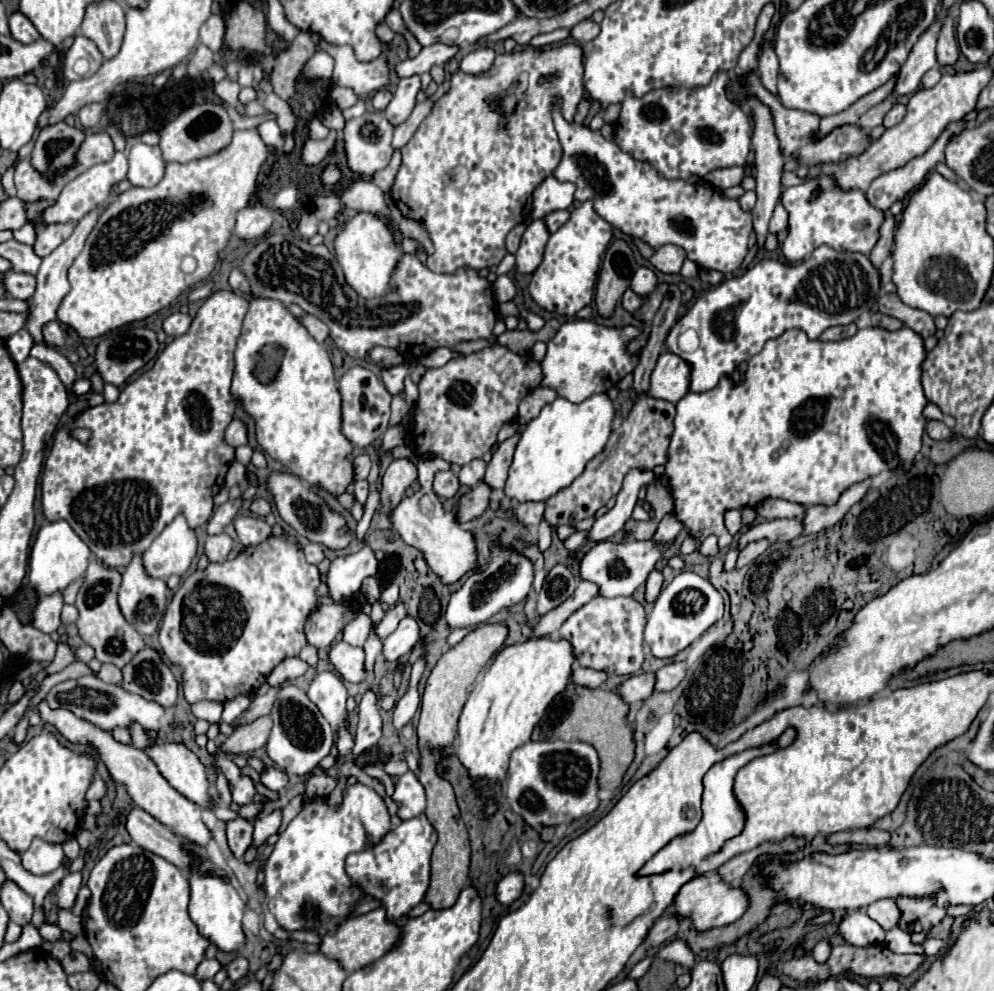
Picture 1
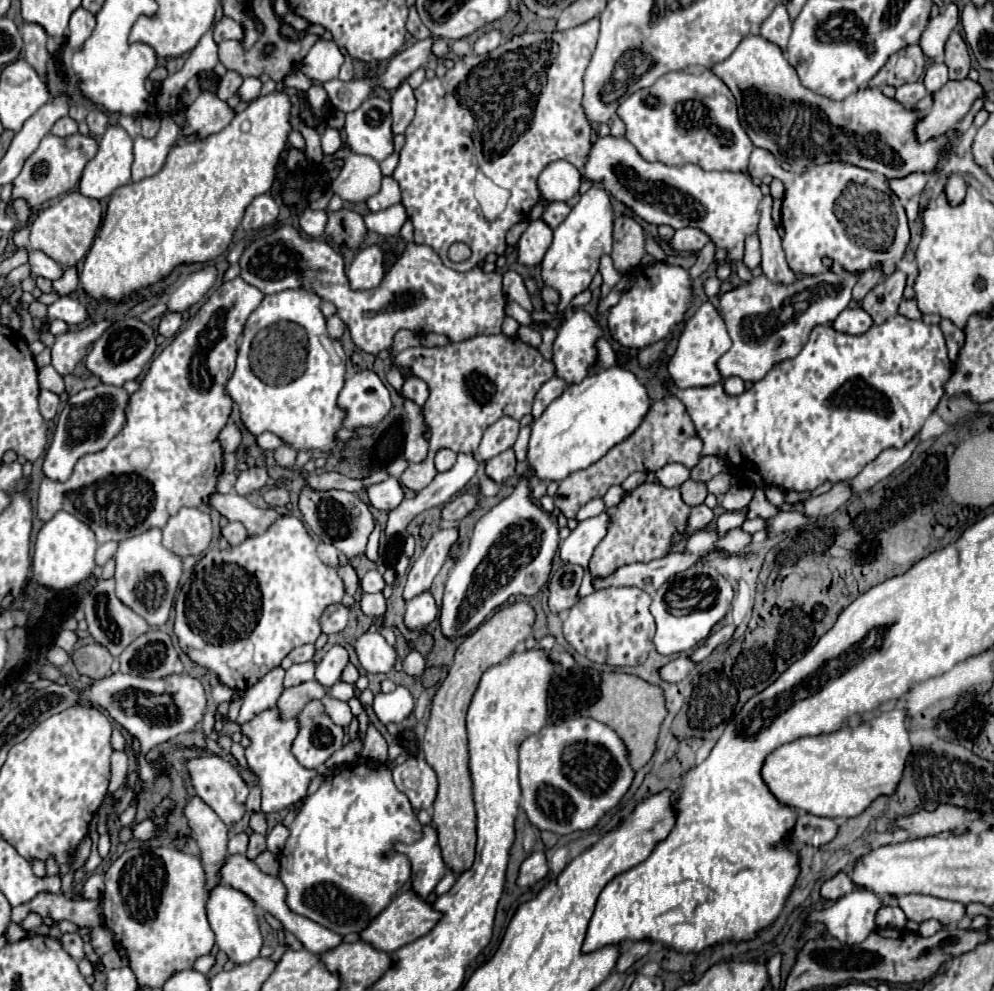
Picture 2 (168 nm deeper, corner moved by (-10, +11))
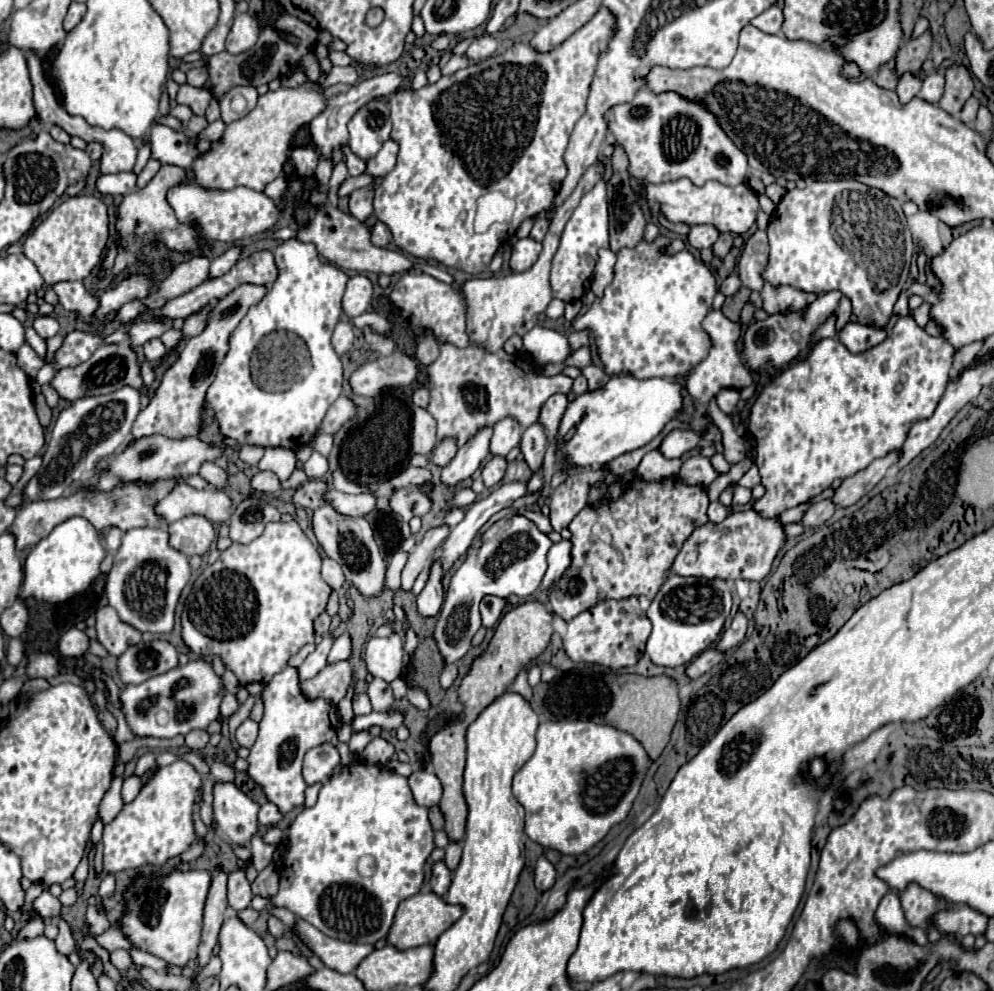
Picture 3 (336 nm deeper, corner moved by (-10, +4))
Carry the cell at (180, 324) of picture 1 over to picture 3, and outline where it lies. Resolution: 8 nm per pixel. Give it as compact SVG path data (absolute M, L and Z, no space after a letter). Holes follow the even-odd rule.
M159 338L149 340L147 344L143 344L143 348L145 348L145 356L147 356L147 360L159 360L159 358L167 352L165 344L163 344Z

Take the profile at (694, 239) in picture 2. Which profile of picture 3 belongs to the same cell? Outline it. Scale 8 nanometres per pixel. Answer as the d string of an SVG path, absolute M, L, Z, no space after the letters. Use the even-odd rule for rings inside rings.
M701 224L701 226L693 226L687 234L687 244L691 244L693 248L701 250L701 248L711 248L715 244L715 240L719 238L717 228Z

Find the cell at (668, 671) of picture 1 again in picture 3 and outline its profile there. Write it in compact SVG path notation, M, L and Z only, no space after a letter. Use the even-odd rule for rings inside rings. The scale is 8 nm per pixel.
M737 612L735 618L733 618L733 622L731 622L731 626L723 632L723 636L721 636L721 640L717 642L715 648L719 652L731 650L733 646L737 646L745 638L745 632L747 632L747 618L741 612Z

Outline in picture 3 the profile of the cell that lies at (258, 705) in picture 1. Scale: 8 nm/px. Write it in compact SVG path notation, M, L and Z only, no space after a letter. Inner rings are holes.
M325 634L323 640L321 640L321 644L317 644L317 650L315 650L313 654L309 654L309 656L305 658L305 662L297 668L301 682L303 682L303 680L309 680L311 676L319 674L319 672L325 668L325 664L327 664L327 654L329 654L329 650L331 650L331 644L333 644L331 636Z

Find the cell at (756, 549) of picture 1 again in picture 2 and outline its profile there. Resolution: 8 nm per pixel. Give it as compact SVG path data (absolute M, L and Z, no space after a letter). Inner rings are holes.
M787 511L787 513L779 513L777 517L773 517L769 521L769 533L777 535L783 531L791 531L801 527L807 521L807 517L801 511Z

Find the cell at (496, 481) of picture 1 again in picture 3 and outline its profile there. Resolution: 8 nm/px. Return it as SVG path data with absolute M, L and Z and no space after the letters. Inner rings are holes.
M493 456L485 466L483 466L483 482L487 488L493 488L501 482L501 478L505 476L505 468L507 468L507 460L503 456Z

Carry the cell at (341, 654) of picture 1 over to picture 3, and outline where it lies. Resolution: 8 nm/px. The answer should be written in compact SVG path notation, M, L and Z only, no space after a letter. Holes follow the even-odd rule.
M393 632L387 638L373 636L365 646L363 660L371 676L391 682L397 676L401 676L401 656L403 656L403 642Z

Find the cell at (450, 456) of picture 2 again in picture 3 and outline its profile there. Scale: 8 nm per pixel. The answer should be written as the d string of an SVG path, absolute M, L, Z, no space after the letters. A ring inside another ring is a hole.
M447 438L447 440L443 440L441 444L435 446L431 460L433 460L433 464L437 464L439 468L445 468L445 466L453 460L455 452L457 452L457 444L455 444L455 440L453 440L453 438Z

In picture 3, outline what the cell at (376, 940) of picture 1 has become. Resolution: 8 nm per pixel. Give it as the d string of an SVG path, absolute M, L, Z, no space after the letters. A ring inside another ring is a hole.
M423 890L407 900L403 900L395 912L395 920L389 928L389 934L387 934L387 944L399 948L399 950L409 950L409 948L417 948L417 946L423 946L423 944L433 944L459 916L461 916L463 908L461 906L451 906L451 904L445 904L441 896L429 892L429 890Z

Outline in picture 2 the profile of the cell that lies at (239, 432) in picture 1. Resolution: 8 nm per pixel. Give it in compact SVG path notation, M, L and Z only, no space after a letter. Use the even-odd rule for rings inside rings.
M229 421L229 423L221 429L221 433L219 433L217 439L219 439L219 443L221 443L223 453L235 453L237 447L239 447L239 443L241 443L241 431L239 431L239 427L237 427L233 421Z

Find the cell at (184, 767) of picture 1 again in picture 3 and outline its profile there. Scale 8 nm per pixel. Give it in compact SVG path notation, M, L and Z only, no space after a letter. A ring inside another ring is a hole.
M213 782L213 818L219 824L221 832L233 844L245 844L257 832L259 828L257 812L259 812L259 804L253 802L249 796L245 796L233 782Z

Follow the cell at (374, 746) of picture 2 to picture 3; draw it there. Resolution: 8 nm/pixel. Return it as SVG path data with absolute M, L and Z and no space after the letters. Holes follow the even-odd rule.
M367 693L355 694L352 700L355 716L367 715L372 711L372 706Z

